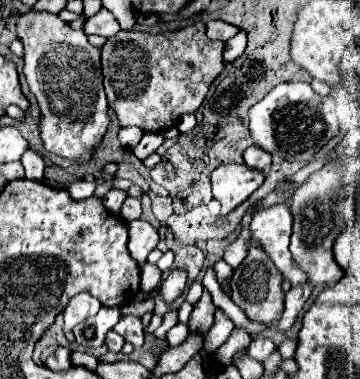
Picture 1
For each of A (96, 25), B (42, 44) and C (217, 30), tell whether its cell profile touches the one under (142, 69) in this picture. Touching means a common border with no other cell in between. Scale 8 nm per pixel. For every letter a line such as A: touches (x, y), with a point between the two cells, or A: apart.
A: touches (114, 34)
B: touches (102, 79)
C: touches (210, 38)

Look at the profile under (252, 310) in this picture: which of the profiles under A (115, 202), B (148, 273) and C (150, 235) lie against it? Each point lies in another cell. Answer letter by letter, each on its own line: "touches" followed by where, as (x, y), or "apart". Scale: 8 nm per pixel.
A: apart
B: apart
C: apart

